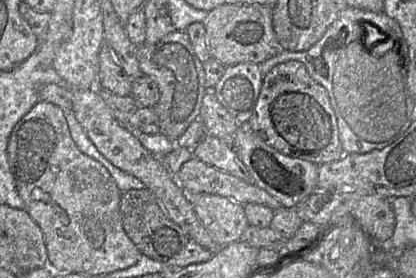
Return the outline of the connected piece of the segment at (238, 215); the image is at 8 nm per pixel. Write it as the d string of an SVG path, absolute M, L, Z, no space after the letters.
M188 195L197 217L218 247L241 239L249 226L244 205L218 195Z

